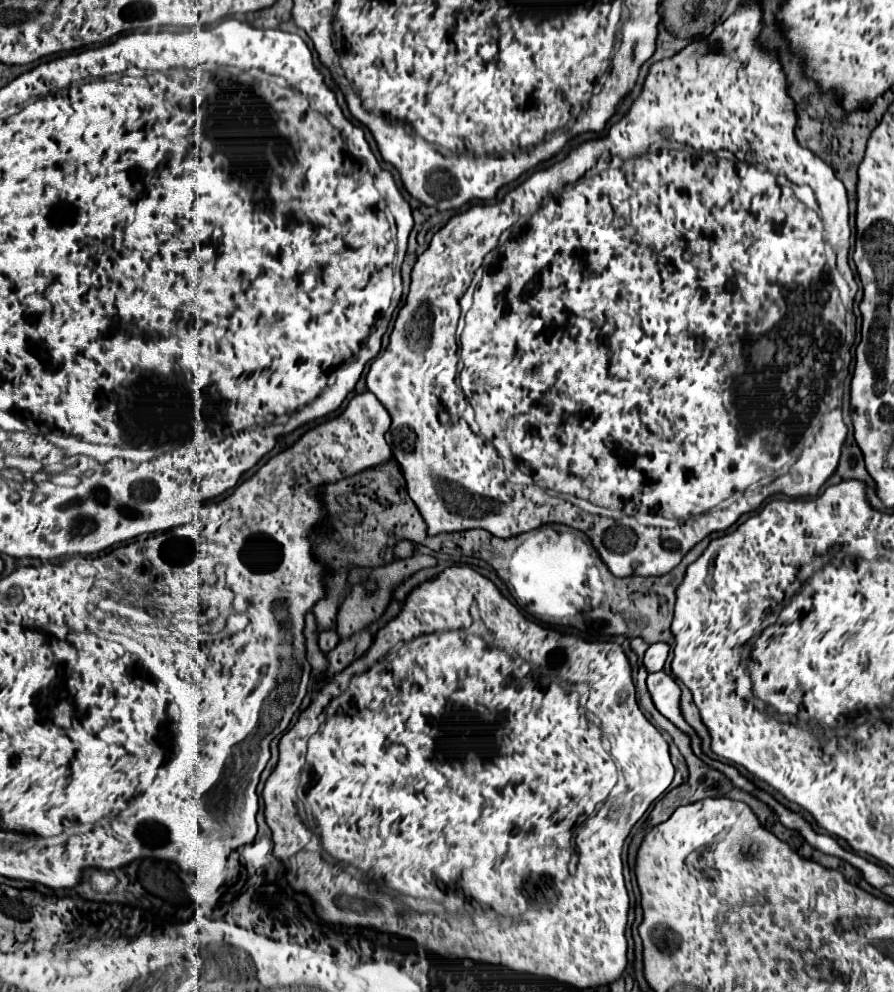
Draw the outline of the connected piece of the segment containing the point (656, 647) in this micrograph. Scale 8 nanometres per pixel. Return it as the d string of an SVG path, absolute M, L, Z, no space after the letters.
M652 643L648 647L648 651L644 653L644 667L646 667L646 671L648 673L662 671L664 661L668 657L668 651L670 651L670 647L666 643Z

